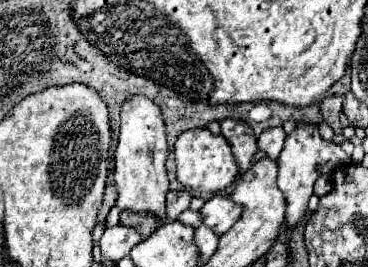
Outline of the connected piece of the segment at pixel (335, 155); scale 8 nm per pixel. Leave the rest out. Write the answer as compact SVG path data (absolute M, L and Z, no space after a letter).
M297 125L293 129L293 133L287 135L285 147L283 147L281 157L279 157L277 163L279 163L277 185L279 185L279 189L283 191L283 195L287 199L287 217L285 217L287 221L285 221L285 229L291 229L307 213L307 203L309 203L309 197L313 195L313 185L315 185L317 177L321 173L333 173L337 167L349 165L351 159L343 153L341 145L335 145L331 141L321 139L317 125Z

